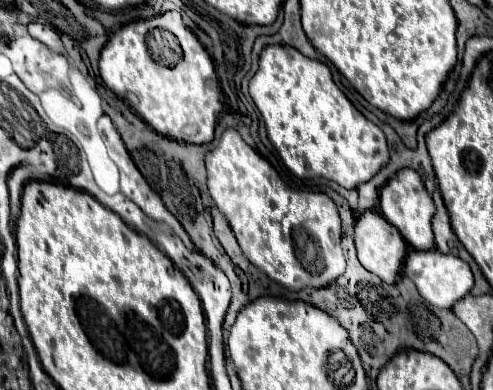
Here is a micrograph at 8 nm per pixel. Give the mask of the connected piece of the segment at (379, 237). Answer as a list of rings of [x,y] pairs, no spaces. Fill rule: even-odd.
[[[367,210],[355,222],[353,240],[355,240],[359,262],[369,272],[379,276],[381,280],[393,284],[397,280],[397,274],[401,270],[401,264],[403,264],[403,258],[405,258],[405,252],[407,252],[407,242],[401,238],[401,234],[395,230],[395,226],[389,224],[381,214],[377,214],[373,210]]]

